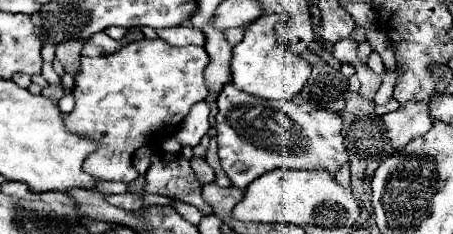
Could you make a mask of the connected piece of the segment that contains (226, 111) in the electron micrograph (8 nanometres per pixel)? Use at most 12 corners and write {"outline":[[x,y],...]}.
{"outline":[[227,84],[221,166],[241,190],[275,168],[349,160],[341,116]]}

